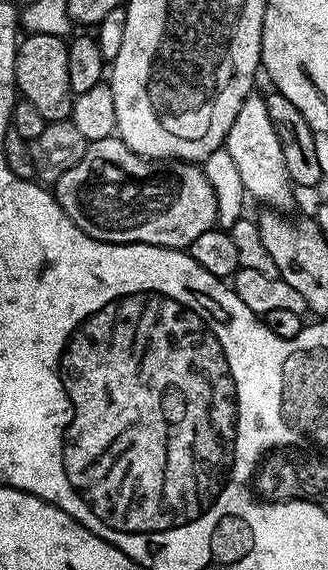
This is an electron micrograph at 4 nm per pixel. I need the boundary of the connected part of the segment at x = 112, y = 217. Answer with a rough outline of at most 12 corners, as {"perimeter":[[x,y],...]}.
{"perimeter":[[90,143],[57,179],[104,243],[187,249],[217,223],[198,164]]}

